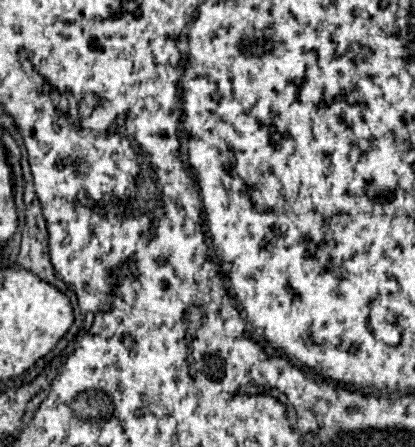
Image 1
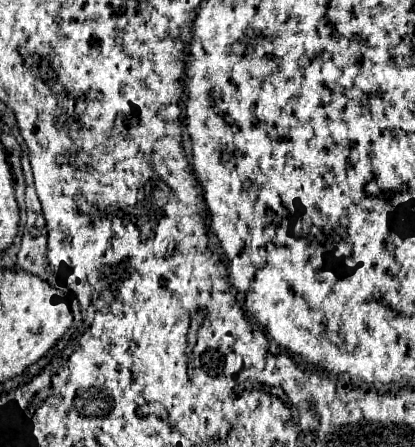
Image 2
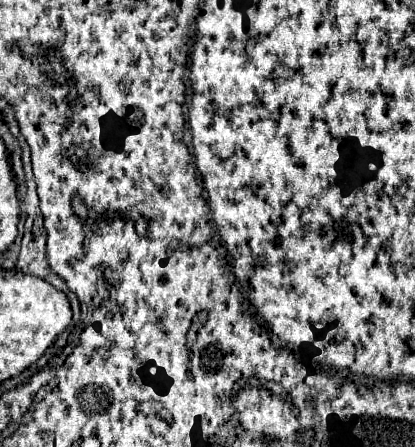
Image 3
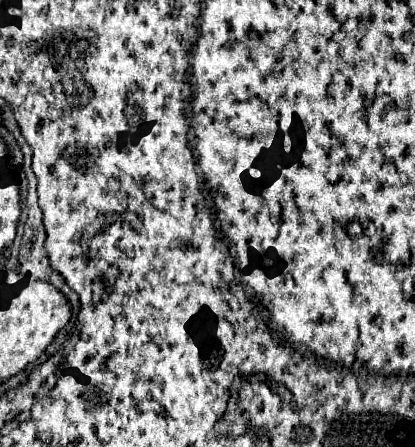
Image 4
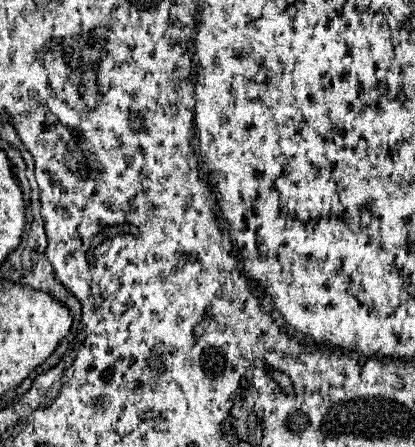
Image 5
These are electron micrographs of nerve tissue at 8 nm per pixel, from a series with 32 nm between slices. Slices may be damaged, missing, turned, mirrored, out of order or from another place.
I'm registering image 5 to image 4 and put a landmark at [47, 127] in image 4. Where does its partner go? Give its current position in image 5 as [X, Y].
[50, 137]

